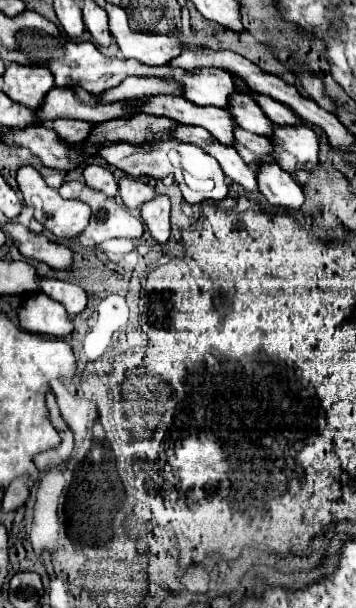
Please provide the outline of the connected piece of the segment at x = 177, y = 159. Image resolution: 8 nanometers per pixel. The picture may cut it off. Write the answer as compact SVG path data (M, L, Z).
M156 140L150 144L142 144L142 146L132 146L132 144L120 142L120 144L102 146L100 156L108 164L132 176L148 174L154 178L164 178L166 174L174 174L182 190L182 196L188 204L198 204L204 200L224 200L230 190L230 184L226 182L226 176L220 164L212 156L208 156L208 152L204 152L202 148L196 148L196 144L186 144L178 140Z

